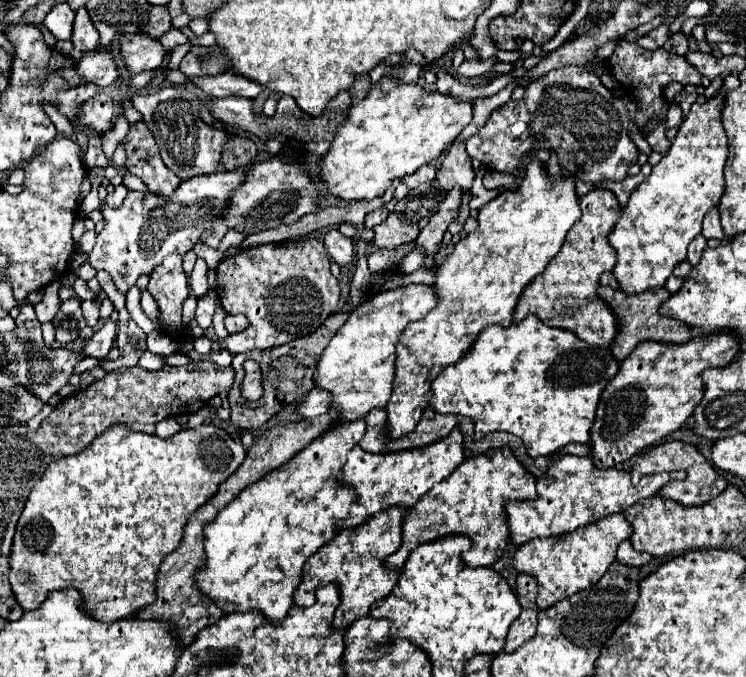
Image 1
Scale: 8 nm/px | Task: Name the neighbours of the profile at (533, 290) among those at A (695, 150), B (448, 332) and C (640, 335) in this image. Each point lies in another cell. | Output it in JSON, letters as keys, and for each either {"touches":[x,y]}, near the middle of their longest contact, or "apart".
{"A":{"touches":[608,241]},"B":{"touches":[549,260]},"C":{"touches":[611,311]}}

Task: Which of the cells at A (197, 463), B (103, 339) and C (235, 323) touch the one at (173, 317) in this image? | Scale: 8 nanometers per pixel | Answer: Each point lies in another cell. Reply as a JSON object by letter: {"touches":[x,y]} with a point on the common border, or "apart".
{"A":"apart","B":"apart","C":"apart"}

